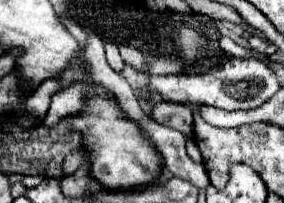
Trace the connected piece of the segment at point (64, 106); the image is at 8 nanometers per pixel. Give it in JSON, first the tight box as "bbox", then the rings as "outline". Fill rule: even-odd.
{"bbox":[43,82,89,126],"outline":[[[75,82],[75,84],[69,84],[67,88],[61,88],[59,92],[51,96],[51,106],[49,106],[43,124],[53,126],[57,124],[59,118],[77,114],[77,110],[85,106],[87,96],[89,96],[89,90],[85,90],[85,82],[81,84]]]}

